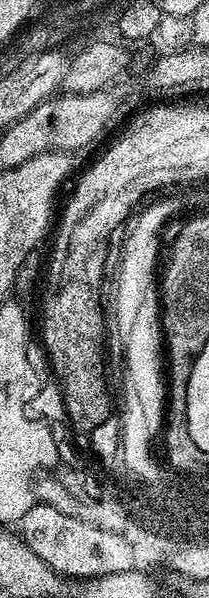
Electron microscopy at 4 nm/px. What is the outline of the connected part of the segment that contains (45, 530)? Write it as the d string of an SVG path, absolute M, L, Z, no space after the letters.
M37 502L24 514L17 525L23 541L60 576L69 576L77 580L88 580L91 576L117 574L136 567L131 550L124 550L125 540L122 536L109 533L104 528L81 522L70 514L61 514L53 506Z

